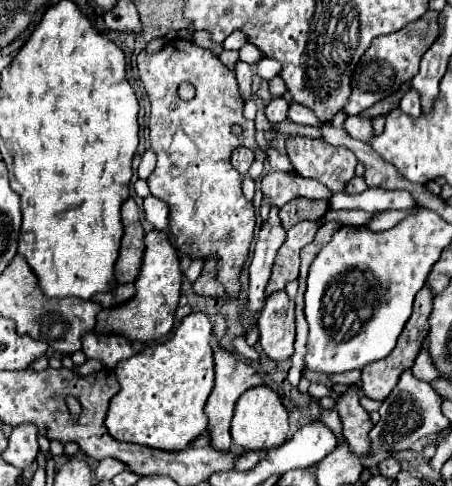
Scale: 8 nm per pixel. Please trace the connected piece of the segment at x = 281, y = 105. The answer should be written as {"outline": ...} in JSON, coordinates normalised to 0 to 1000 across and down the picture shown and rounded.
{"outline":[[[604,200],[600,212],[586,220],[586,237],[600,253],[622,253],[635,245],[635,224],[639,224],[639,212],[626,200]]]}

